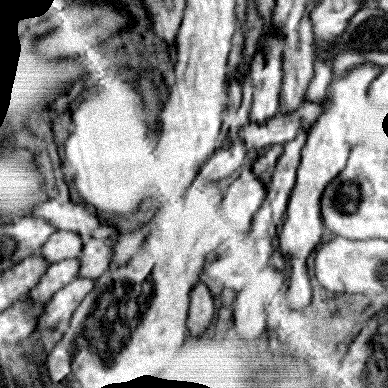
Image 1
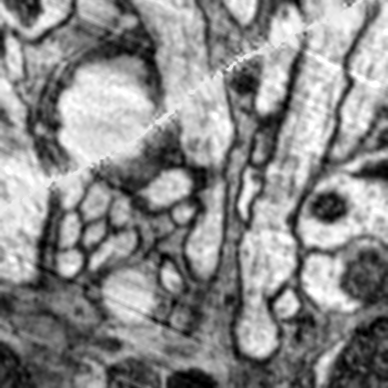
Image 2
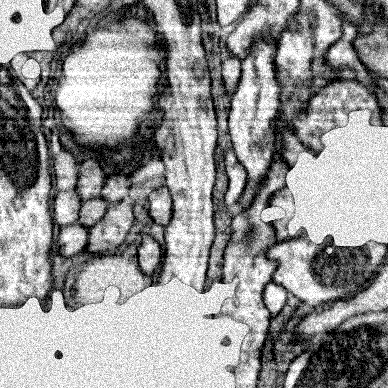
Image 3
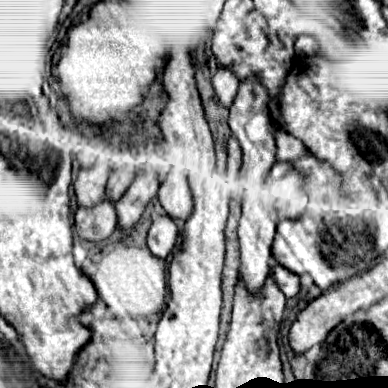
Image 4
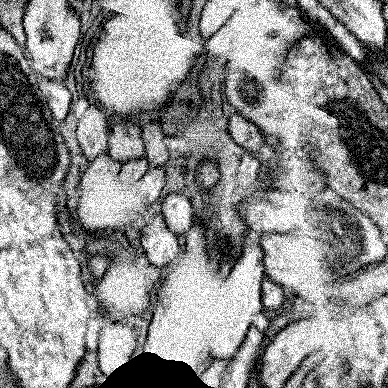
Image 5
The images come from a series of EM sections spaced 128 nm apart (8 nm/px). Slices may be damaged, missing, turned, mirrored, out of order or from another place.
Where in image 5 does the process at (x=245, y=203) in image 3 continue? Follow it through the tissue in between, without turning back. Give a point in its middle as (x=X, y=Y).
(x=240, y=299)

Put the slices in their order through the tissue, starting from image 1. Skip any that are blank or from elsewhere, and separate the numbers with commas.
1, 2, 3, 4, 5

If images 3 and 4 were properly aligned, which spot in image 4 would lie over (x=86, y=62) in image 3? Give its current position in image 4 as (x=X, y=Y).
(x=82, y=52)

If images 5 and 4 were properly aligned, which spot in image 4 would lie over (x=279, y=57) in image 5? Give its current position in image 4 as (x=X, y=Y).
(x=287, y=60)

